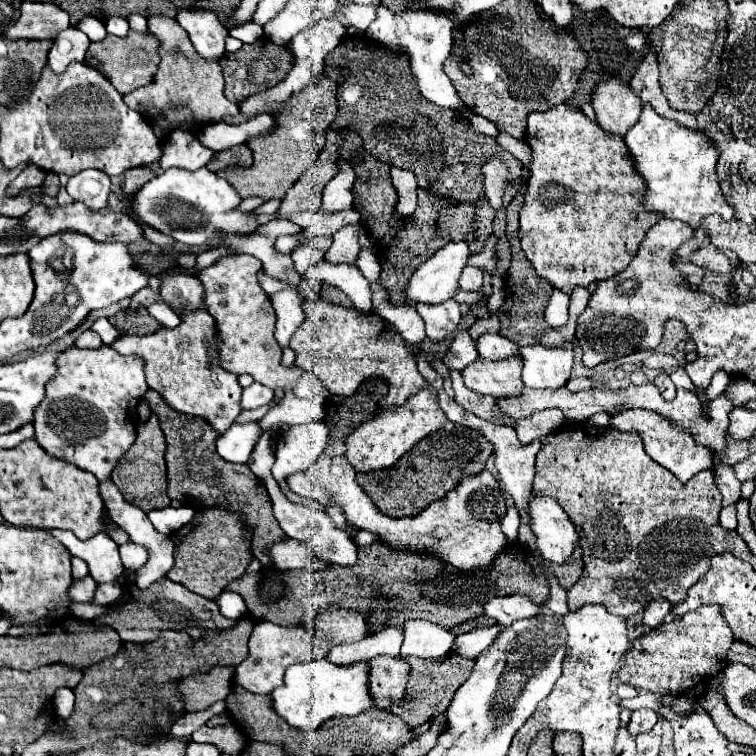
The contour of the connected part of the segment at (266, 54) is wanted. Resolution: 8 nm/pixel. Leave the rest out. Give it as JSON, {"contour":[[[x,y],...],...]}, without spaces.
{"contour":[[[260,38],[254,44],[244,44],[238,52],[234,54],[224,54],[220,58],[220,64],[224,68],[224,96],[236,104],[244,102],[248,96],[264,92],[268,88],[274,88],[280,80],[284,80],[284,76],[292,70],[290,64],[290,52],[284,46],[274,44],[268,38]]]}

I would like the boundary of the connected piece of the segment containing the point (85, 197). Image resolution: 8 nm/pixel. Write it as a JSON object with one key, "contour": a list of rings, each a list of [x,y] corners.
{"contour":[[[84,170],[72,176],[66,184],[66,192],[76,200],[86,204],[92,210],[108,206],[108,194],[111,193],[111,178],[100,170]]]}

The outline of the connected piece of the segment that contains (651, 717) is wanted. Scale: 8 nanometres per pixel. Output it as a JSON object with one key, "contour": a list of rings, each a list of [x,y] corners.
{"contour":[[[646,708],[636,710],[636,712],[632,712],[630,724],[628,724],[628,732],[632,736],[638,736],[642,732],[650,732],[654,728],[656,720],[658,720],[658,716],[656,716],[654,710],[646,710]]]}

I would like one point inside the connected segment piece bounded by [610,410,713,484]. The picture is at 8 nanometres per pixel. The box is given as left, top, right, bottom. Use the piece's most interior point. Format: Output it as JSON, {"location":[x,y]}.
{"location":[673,448]}

